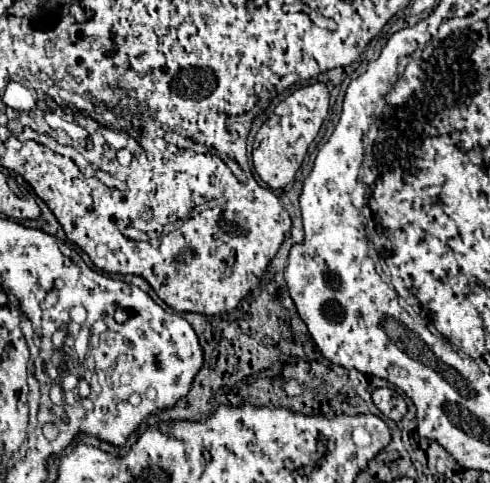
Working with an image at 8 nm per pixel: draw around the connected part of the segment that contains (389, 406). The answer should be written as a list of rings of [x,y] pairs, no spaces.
[[[377,388],[373,392],[373,404],[391,420],[401,420],[407,414],[407,402],[401,392],[391,388]]]

